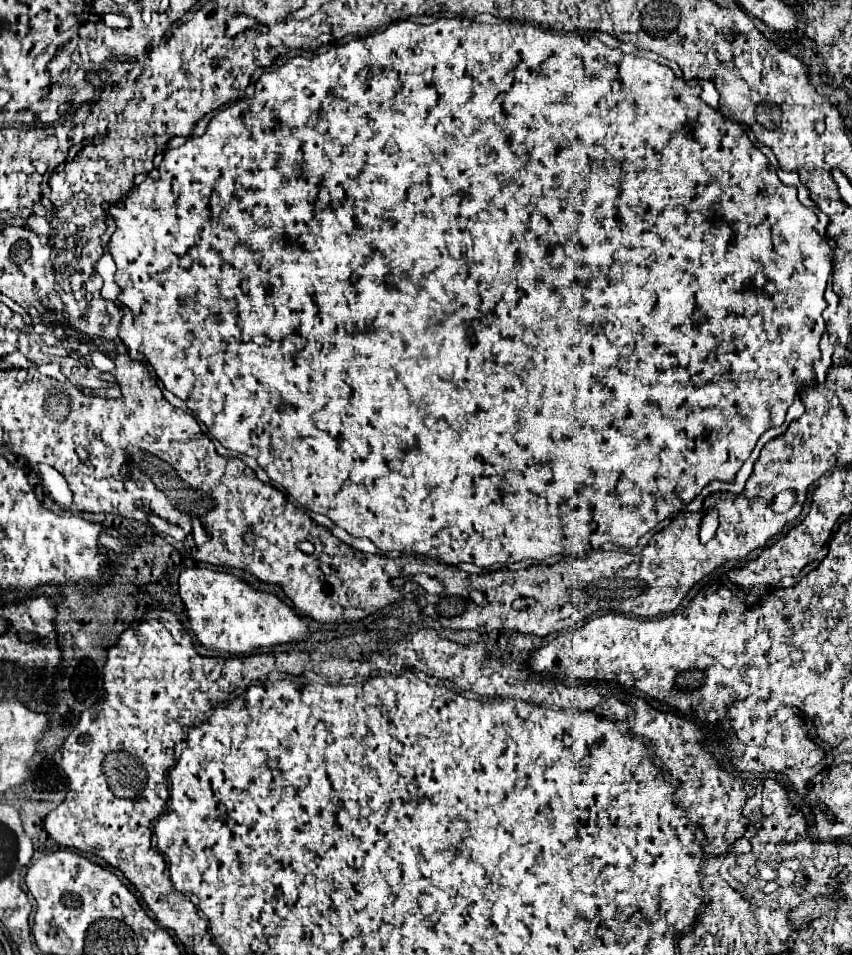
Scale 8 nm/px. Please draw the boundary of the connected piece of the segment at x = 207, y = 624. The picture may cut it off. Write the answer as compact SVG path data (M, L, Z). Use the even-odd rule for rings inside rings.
M186 568L178 582L191 630L206 648L244 654L254 648L268 648L308 638L308 626L290 606L286 606L276 594L260 592L234 574L214 572L208 568Z

